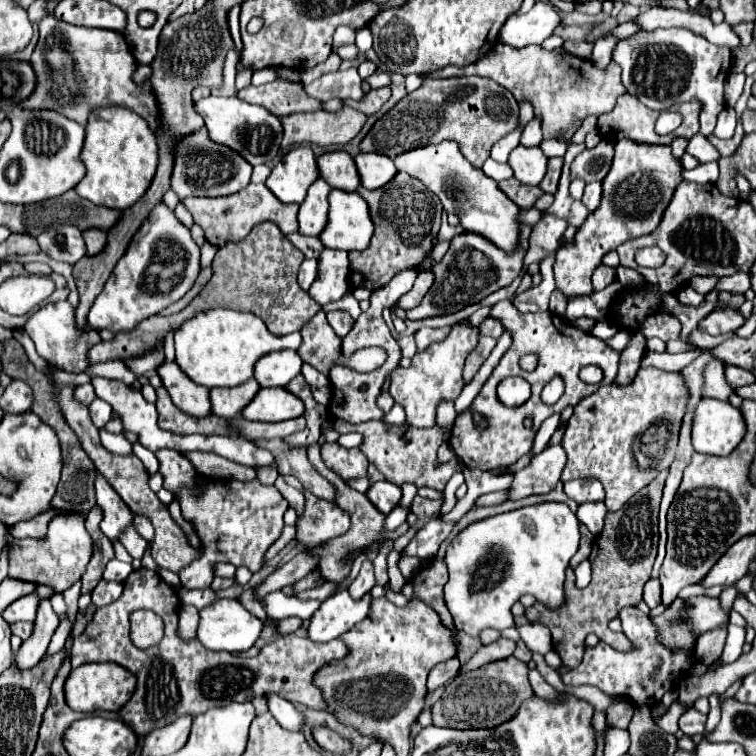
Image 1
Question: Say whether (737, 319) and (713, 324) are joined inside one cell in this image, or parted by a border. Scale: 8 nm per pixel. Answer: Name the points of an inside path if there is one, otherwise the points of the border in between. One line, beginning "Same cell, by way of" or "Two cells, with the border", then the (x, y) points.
Same cell, by way of (725, 322)

